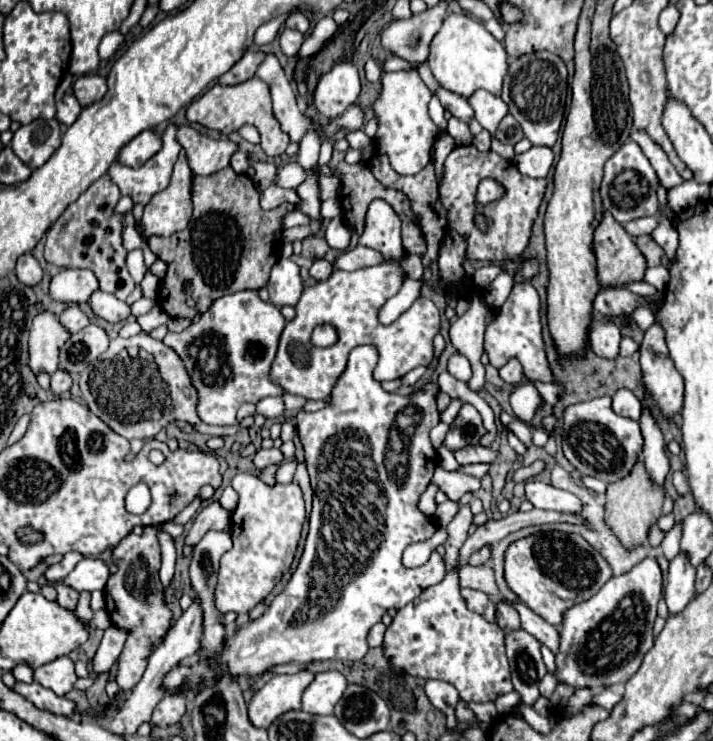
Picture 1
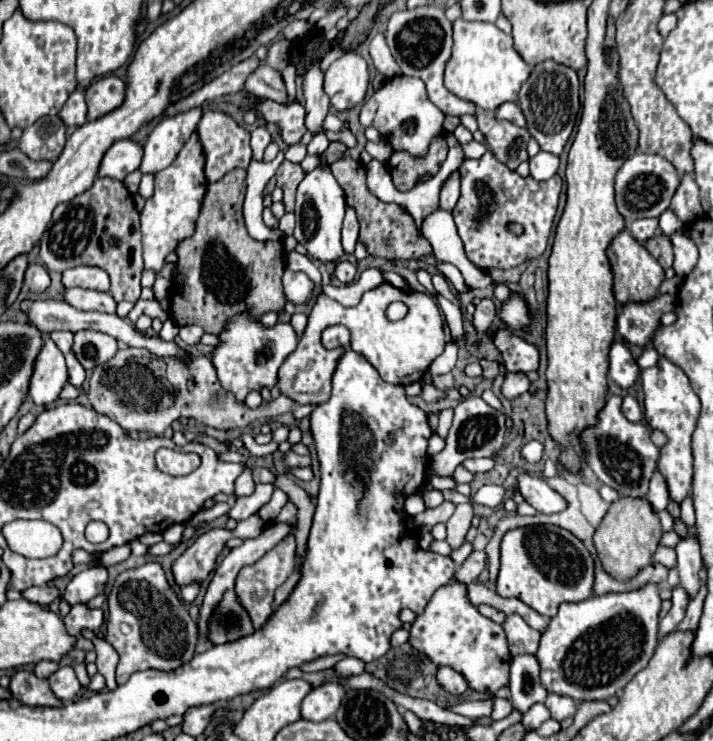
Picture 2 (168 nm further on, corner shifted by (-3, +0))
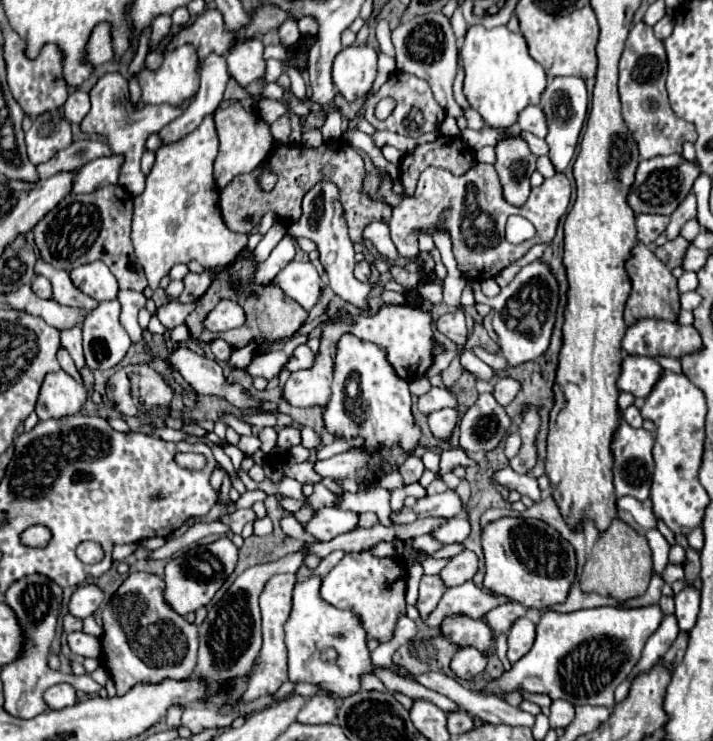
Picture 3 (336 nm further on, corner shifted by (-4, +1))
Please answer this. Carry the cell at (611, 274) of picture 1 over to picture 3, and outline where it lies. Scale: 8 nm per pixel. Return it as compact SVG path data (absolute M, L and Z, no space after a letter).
M639 243L633 249L633 257L627 261L625 267L627 267L627 273L629 273L631 283L633 283L633 291L631 291L631 295L627 299L627 305L625 305L625 323L633 325L633 323L637 323L641 319L665 319L665 321L677 323L679 309L681 309L679 291L677 291L677 279L655 257L655 253L647 245Z

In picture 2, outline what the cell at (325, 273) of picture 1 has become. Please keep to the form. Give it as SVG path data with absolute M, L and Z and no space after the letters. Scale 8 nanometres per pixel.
M348 260L344 262L338 262L336 268L334 268L334 276L342 282L342 284L350 284L354 280L354 274L356 274L356 266Z

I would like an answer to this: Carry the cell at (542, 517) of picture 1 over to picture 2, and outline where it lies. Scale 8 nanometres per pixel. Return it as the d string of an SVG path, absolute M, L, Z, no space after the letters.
M452 578L448 584L440 586L424 612L416 616L410 626L408 644L426 654L438 668L450 666L466 680L468 688L482 694L496 694L500 688L510 684L510 660L508 642L504 628L486 616L482 616L468 600L468 586Z

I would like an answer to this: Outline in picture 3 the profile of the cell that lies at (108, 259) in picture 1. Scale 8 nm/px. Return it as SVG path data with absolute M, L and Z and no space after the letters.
M109 185L85 195L67 195L35 225L35 245L39 247L41 257L57 269L71 271L73 267L99 259L117 277L119 287L143 291L147 287L147 279L129 237L131 215L133 199L119 185Z

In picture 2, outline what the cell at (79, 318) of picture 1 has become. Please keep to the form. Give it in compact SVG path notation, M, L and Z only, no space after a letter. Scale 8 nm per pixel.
M70 330L52 332L52 334L50 334L50 338L56 342L56 346L58 346L64 354L68 354L68 352L70 352L70 348L72 348L72 332L70 332Z

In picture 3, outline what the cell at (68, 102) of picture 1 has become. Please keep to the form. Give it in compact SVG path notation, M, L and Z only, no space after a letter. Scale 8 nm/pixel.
M73 91L65 101L65 117L71 123L81 123L81 119L89 113L89 95L83 91Z

